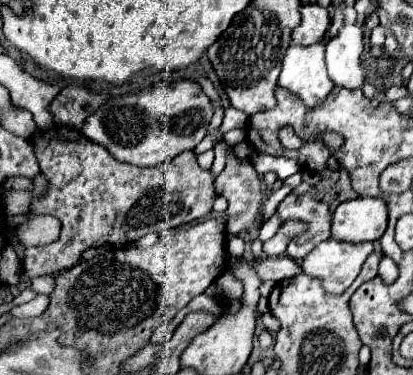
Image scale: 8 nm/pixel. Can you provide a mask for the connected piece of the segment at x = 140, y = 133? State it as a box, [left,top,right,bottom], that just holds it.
[82,80,212,166]

